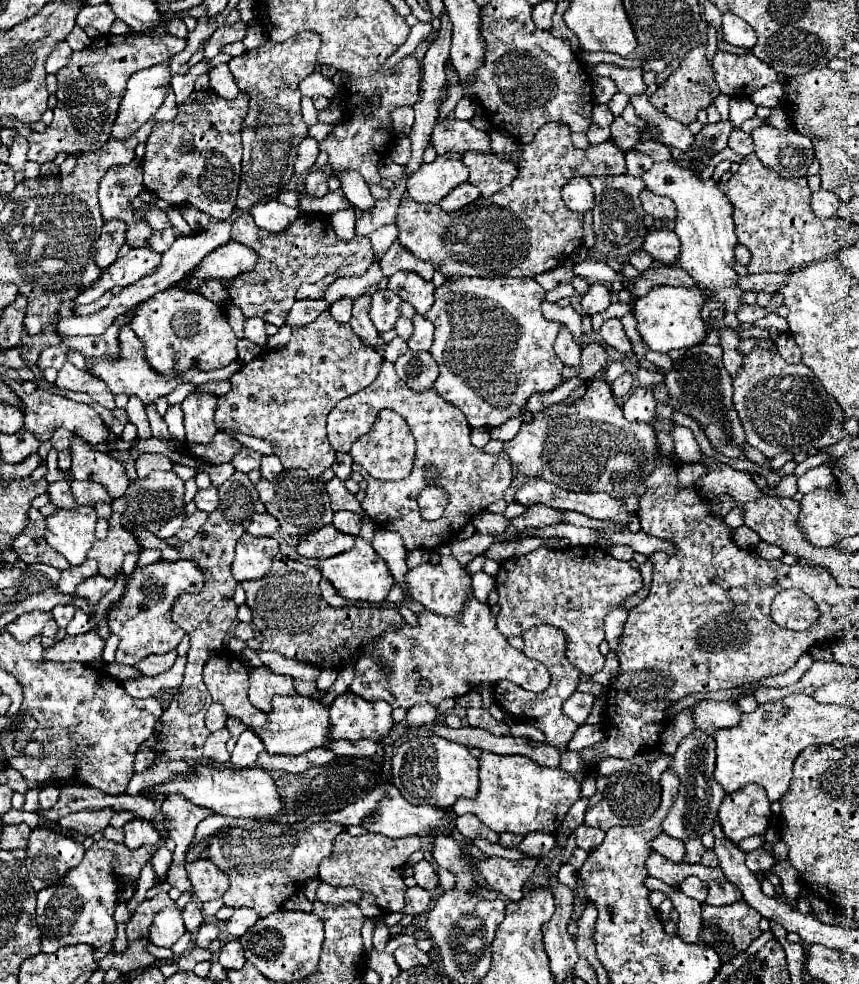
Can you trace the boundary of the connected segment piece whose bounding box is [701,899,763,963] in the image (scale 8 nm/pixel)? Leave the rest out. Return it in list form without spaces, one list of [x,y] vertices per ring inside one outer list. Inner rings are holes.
[[[743,899],[725,907],[713,907],[713,905],[703,903],[701,909],[703,909],[701,911],[703,927],[717,929],[735,947],[733,953],[721,955],[723,963],[729,963],[733,957],[745,951],[763,933],[759,929],[761,915],[755,915],[755,911],[751,911],[751,907],[743,903]]]

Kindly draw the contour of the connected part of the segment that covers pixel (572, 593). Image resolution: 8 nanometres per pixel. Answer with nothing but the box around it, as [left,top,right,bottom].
[497,547,643,675]

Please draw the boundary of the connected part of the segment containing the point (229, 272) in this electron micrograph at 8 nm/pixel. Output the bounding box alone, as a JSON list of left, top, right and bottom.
[179,241,257,293]

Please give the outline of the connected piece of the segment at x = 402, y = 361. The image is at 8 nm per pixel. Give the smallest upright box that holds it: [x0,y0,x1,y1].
[395,351,439,391]

